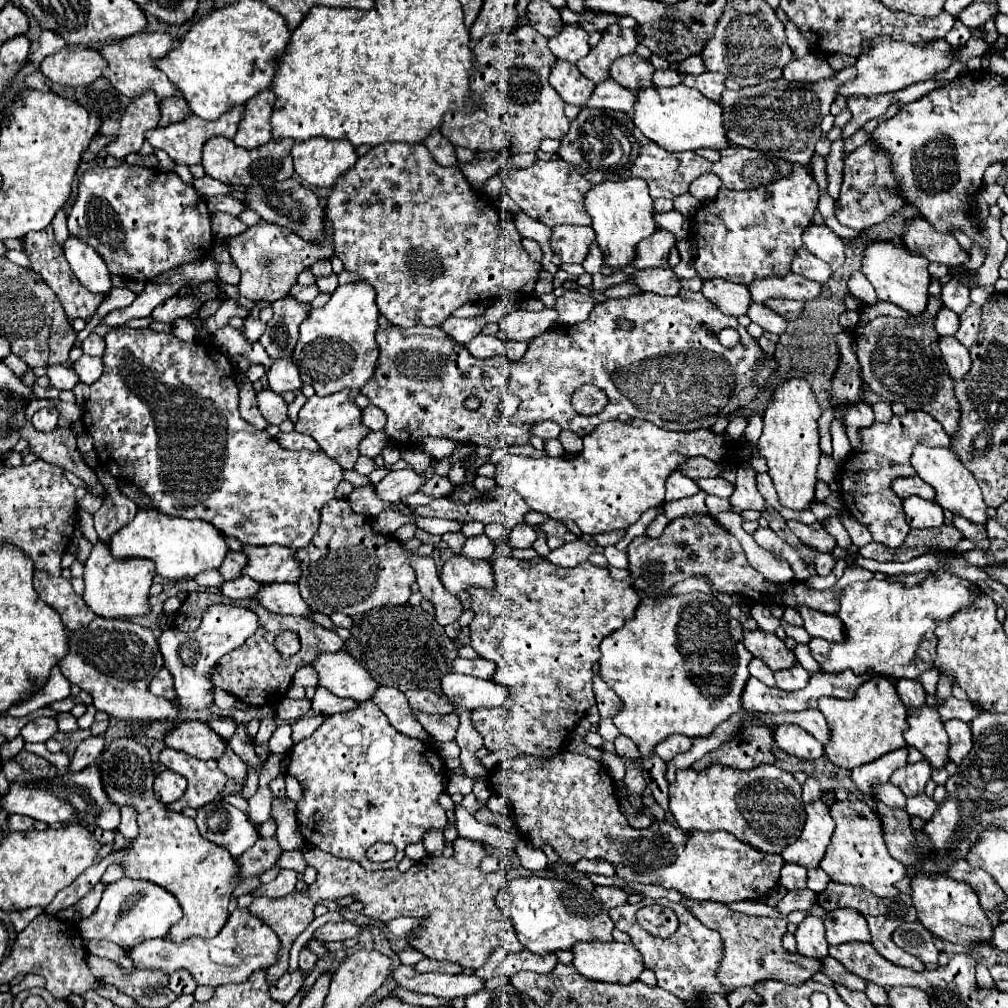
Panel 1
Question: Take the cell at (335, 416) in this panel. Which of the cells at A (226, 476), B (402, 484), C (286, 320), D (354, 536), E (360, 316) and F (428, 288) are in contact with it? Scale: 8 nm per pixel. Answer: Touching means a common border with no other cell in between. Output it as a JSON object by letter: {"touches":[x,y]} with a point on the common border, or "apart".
{"A":{"touches":[333,459]},"B":"apart","C":"apart","D":"apart","E":{"touches":[337,392]},"F":"apart"}

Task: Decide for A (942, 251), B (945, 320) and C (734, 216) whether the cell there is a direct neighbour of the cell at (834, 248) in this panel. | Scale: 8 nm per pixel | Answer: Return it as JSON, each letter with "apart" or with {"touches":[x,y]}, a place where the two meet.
{"A":"apart","B":"apart","C":{"touches":[804,232]}}

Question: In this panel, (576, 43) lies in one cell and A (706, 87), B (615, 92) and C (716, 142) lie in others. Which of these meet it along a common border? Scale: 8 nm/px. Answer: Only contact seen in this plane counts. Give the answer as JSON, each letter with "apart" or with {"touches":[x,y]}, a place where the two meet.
{"A":"apart","B":"apart","C":"apart"}

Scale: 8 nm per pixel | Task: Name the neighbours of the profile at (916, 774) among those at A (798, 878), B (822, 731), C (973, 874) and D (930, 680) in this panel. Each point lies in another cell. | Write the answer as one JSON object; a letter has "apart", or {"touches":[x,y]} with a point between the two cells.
{"A":"apart","B":"apart","C":"apart","D":"apart"}

